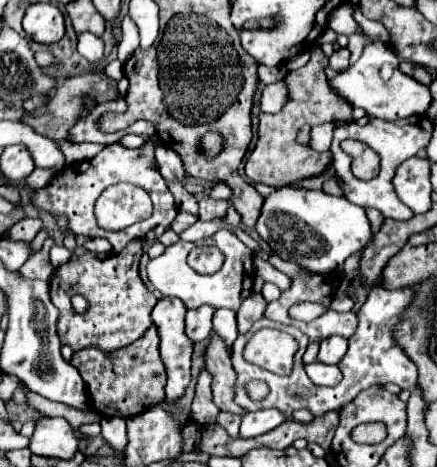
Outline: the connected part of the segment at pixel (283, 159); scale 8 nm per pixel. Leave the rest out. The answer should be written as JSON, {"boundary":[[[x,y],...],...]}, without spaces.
{"boundary":[[[319,45],[311,47],[311,59],[305,67],[287,73],[285,83],[289,89],[289,99],[285,107],[275,115],[259,115],[259,139],[245,163],[245,173],[251,181],[259,181],[265,185],[277,185],[277,183],[293,183],[301,179],[309,179],[315,175],[321,175],[327,165],[331,165],[331,153],[319,153],[315,149],[307,149],[305,145],[299,145],[295,141],[295,133],[303,125],[323,125],[323,123],[337,123],[353,121],[353,107],[341,97],[331,91],[329,79],[325,75],[327,57]]]}

